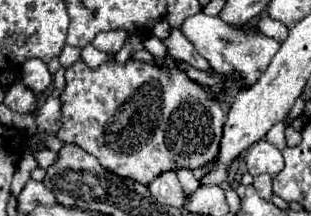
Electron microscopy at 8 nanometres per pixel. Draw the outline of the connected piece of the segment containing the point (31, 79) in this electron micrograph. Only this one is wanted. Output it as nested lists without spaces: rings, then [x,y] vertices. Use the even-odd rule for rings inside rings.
[[[28,60],[22,68],[22,78],[24,82],[38,94],[46,92],[46,88],[52,84],[52,74],[48,72],[46,64],[42,60]]]

